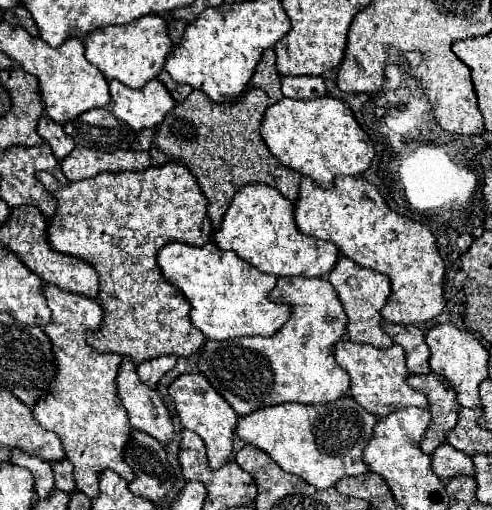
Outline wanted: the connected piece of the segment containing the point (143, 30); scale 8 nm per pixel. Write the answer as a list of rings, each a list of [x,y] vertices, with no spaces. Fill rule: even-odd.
[[[143,16],[123,26],[105,26],[97,28],[83,38],[85,58],[97,66],[107,80],[121,80],[129,88],[141,88],[147,80],[157,78],[163,70],[163,62],[173,48],[173,42],[167,36],[167,22],[161,16]]]

